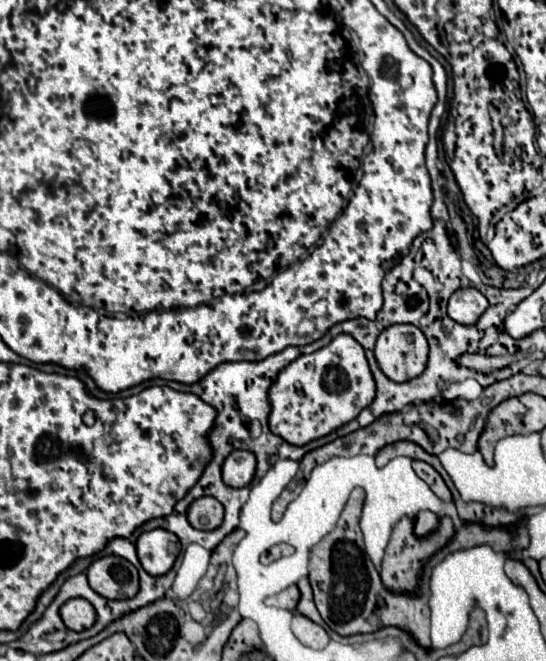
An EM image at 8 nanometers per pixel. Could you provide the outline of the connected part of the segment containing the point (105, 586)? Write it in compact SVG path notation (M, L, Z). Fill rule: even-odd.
M104 556L90 564L88 582L94 592L108 600L126 600L138 594L138 570L124 558Z

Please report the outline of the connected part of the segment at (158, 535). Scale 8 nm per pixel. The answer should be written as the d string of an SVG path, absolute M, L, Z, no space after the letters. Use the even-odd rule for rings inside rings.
M156 528L138 538L136 550L142 568L152 576L162 576L174 566L180 554L180 540L176 534Z

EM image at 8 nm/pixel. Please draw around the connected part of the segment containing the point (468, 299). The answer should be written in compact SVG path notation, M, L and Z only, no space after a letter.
M460 288L448 302L448 316L462 326L474 326L486 310L488 300L476 288Z

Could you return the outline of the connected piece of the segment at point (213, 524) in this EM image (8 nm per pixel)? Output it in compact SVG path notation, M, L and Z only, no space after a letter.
M208 496L198 498L188 508L188 522L196 530L214 530L222 524L222 520L224 520L224 506L220 506L216 498L208 498Z

